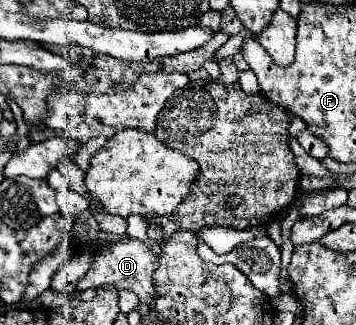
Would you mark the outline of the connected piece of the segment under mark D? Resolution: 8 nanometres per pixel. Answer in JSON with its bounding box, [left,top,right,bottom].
[76,237,158,305]

